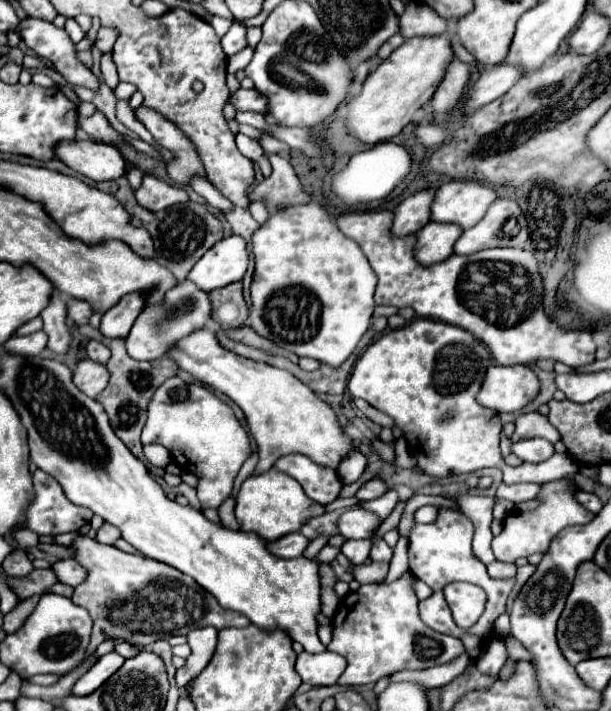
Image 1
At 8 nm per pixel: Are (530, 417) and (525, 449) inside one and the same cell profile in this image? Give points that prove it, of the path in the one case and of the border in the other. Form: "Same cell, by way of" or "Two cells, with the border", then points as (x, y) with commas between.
Two cells, with the border (513, 443), (518, 442), (519, 440), (533, 438), (542, 438), (545, 440), (549, 440), (550, 443), (554, 443)

